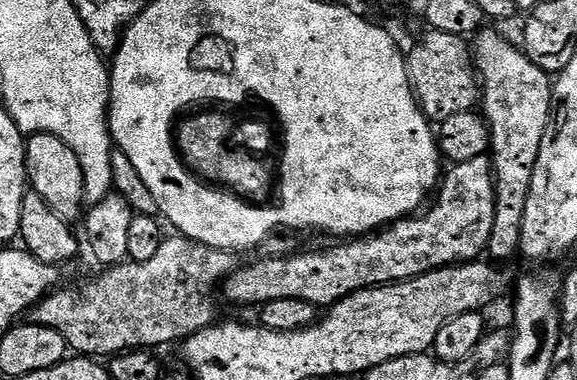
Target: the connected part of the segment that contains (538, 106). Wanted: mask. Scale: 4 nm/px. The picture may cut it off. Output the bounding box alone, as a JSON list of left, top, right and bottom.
[474,31,553,263]

